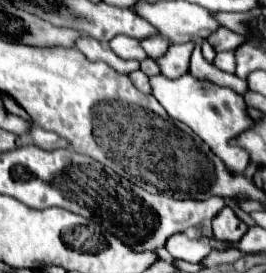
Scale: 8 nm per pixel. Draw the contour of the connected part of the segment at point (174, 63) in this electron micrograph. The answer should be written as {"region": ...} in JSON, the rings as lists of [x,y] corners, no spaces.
{"region":[[[171,43],[169,49],[167,49],[167,53],[157,59],[161,75],[165,75],[169,79],[185,75],[187,69],[189,69],[189,57],[191,57],[191,53],[193,53],[193,49],[197,45],[199,43],[183,43],[183,45]]]}

